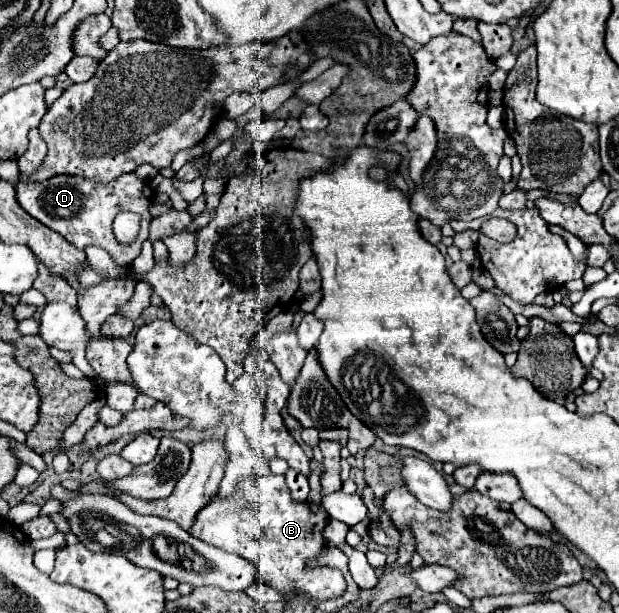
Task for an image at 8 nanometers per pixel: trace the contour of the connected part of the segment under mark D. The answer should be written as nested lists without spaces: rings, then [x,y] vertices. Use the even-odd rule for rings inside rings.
[[[124,174],[116,182],[110,182],[110,186],[98,186],[94,182],[88,182],[86,178],[76,176],[56,176],[48,182],[40,184],[26,184],[20,182],[16,186],[16,196],[20,206],[34,216],[38,222],[48,226],[50,230],[62,234],[70,244],[84,250],[84,246],[102,246],[116,264],[130,266],[132,260],[140,254],[142,242],[148,238],[148,224],[152,220],[150,216],[150,202],[152,202],[152,188],[136,178],[136,174]],[[128,210],[142,216],[142,226],[138,232],[138,238],[132,244],[118,244],[112,232],[112,220],[118,212]]]

